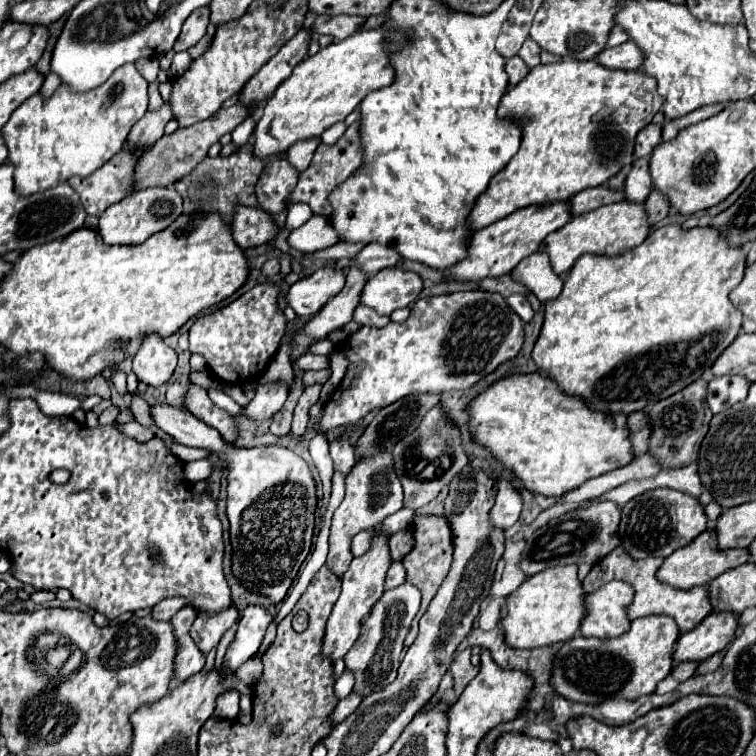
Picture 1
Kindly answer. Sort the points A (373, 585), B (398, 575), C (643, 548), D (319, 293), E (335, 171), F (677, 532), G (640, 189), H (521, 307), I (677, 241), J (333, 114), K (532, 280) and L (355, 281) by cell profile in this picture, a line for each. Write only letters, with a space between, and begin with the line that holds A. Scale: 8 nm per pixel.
A
B
C F
D
E
G
H
I
J
K
L

